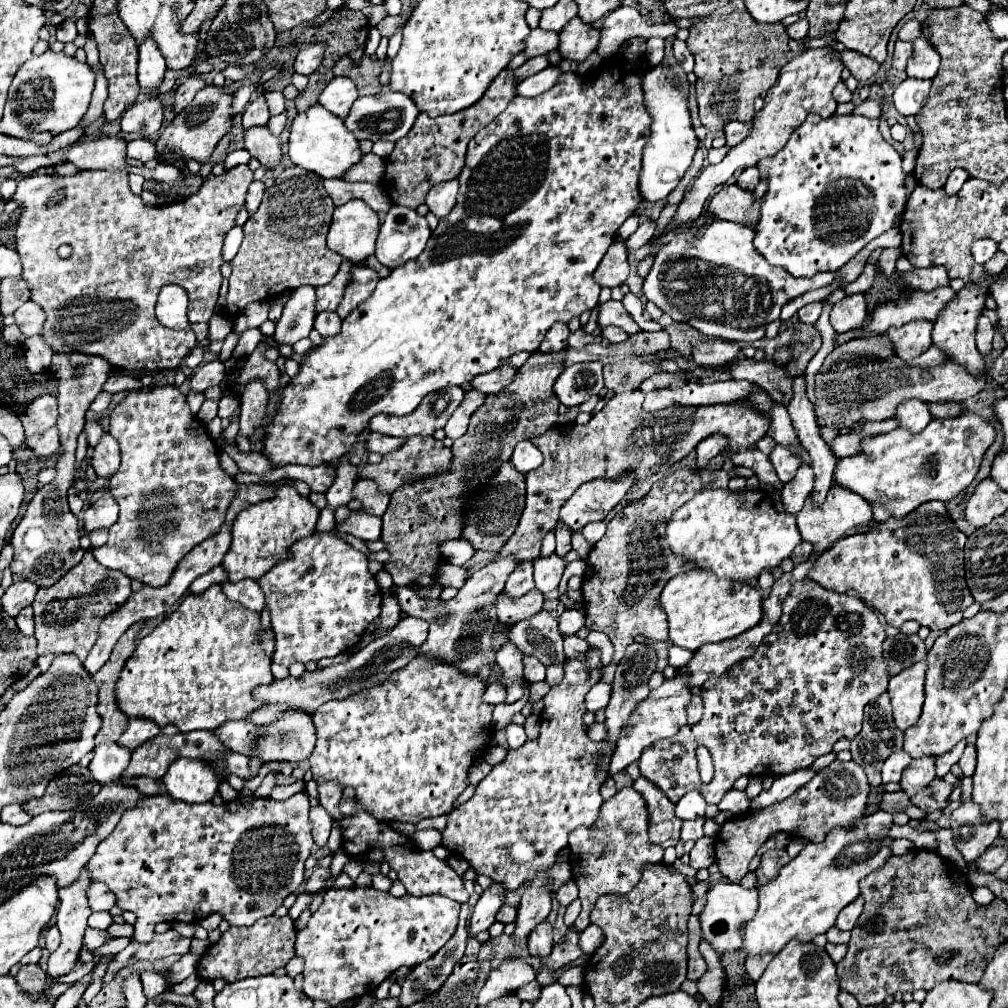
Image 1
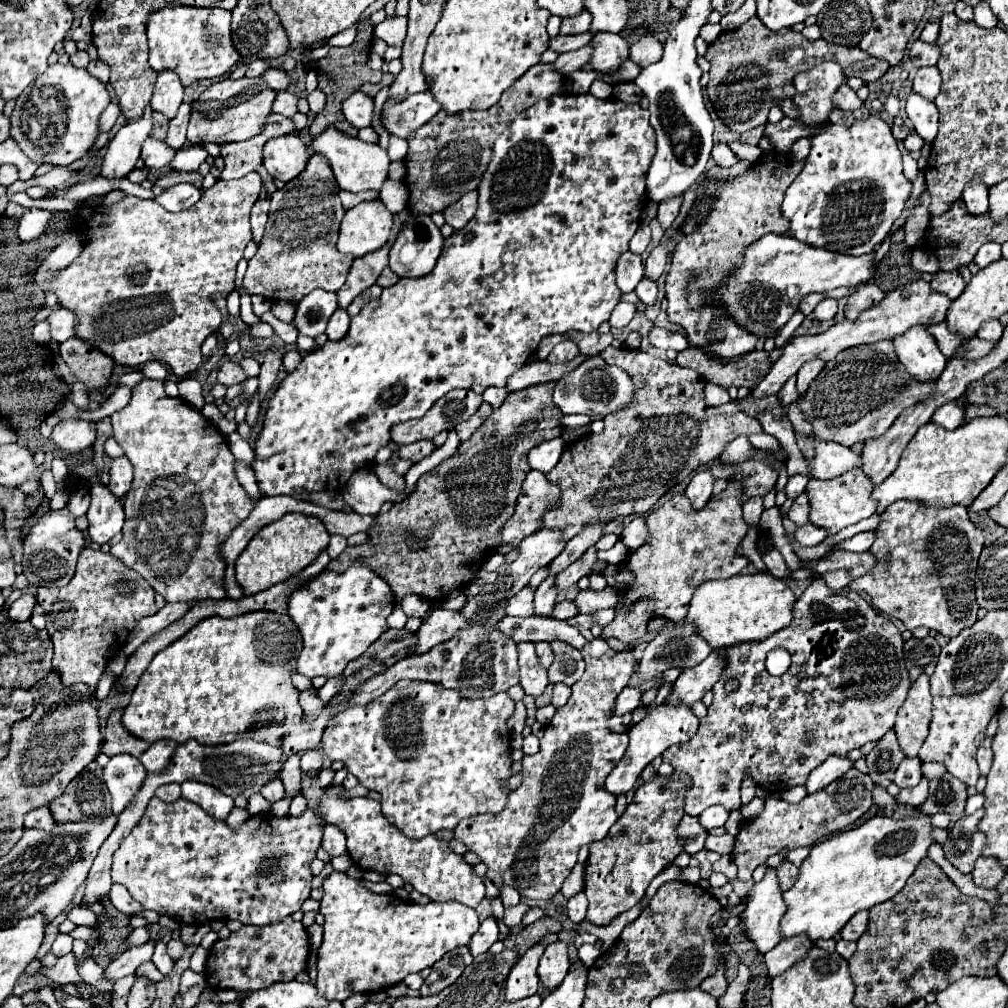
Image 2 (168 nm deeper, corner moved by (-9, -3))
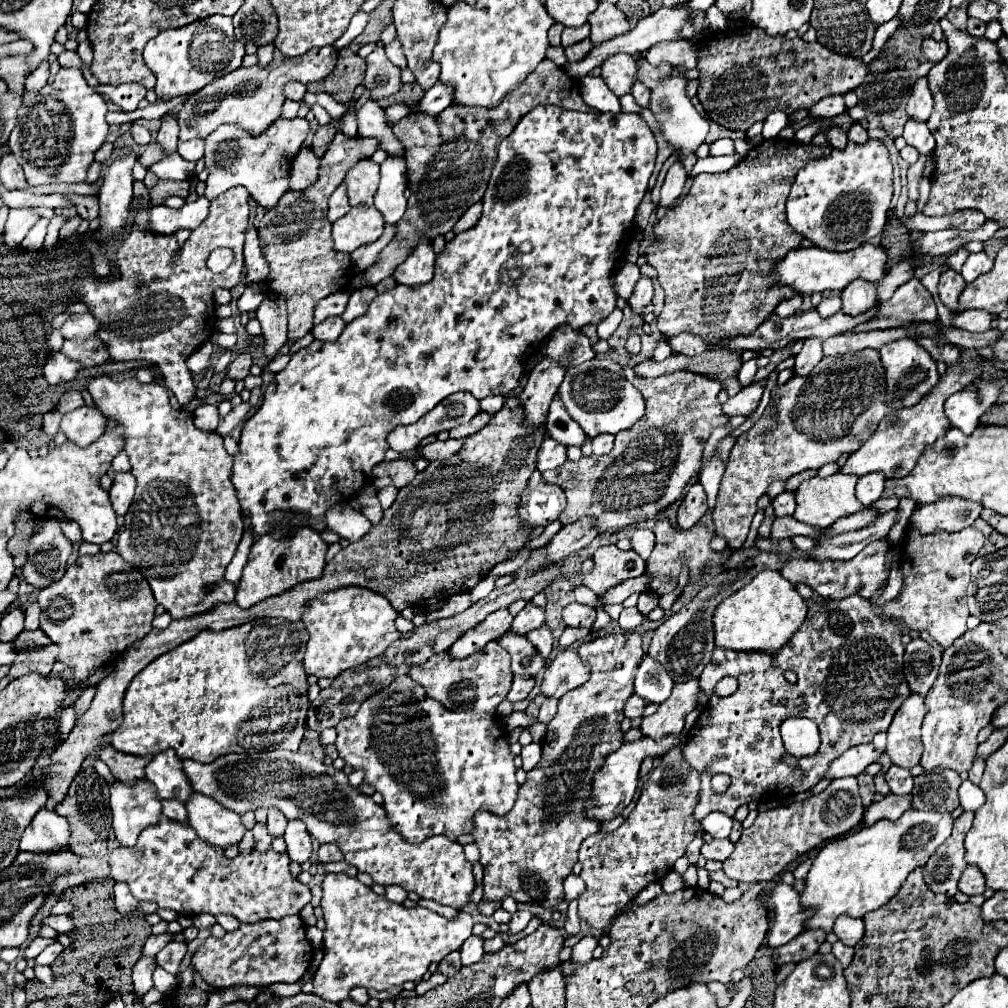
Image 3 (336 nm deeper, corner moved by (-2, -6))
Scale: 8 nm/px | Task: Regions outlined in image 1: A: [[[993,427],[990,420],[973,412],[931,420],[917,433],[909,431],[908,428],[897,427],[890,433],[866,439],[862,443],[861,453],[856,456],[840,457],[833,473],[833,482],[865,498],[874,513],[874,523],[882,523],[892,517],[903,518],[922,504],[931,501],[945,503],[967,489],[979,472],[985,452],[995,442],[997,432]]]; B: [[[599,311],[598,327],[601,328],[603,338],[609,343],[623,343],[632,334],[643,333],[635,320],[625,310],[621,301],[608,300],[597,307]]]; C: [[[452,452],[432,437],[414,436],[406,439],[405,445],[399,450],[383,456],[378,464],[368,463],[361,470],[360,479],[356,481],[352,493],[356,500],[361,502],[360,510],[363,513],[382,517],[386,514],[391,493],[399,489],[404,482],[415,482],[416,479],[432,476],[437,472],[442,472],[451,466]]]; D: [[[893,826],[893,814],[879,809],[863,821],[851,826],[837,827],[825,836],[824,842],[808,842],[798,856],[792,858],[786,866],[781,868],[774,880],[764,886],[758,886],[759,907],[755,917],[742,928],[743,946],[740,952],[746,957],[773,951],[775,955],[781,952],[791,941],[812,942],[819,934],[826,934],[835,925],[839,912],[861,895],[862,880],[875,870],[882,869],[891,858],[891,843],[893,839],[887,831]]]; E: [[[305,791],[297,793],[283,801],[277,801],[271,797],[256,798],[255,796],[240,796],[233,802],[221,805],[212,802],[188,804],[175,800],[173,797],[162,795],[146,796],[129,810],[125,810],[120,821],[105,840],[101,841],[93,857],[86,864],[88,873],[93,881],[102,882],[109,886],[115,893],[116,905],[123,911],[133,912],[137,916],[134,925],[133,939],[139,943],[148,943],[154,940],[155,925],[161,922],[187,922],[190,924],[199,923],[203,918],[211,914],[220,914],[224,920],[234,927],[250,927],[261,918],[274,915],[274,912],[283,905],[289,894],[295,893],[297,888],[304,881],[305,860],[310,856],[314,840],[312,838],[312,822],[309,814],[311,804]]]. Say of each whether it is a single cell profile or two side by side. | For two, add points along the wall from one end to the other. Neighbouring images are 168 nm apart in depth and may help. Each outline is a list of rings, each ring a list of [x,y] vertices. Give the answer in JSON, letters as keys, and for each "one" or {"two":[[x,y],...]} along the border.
{"A":"one","B":{"two":[[601,329],[608,325],[617,326],[630,334]]},"C":{"two":[[360,479],[372,479],[380,489],[390,494]]},"D":"one","E":"one"}

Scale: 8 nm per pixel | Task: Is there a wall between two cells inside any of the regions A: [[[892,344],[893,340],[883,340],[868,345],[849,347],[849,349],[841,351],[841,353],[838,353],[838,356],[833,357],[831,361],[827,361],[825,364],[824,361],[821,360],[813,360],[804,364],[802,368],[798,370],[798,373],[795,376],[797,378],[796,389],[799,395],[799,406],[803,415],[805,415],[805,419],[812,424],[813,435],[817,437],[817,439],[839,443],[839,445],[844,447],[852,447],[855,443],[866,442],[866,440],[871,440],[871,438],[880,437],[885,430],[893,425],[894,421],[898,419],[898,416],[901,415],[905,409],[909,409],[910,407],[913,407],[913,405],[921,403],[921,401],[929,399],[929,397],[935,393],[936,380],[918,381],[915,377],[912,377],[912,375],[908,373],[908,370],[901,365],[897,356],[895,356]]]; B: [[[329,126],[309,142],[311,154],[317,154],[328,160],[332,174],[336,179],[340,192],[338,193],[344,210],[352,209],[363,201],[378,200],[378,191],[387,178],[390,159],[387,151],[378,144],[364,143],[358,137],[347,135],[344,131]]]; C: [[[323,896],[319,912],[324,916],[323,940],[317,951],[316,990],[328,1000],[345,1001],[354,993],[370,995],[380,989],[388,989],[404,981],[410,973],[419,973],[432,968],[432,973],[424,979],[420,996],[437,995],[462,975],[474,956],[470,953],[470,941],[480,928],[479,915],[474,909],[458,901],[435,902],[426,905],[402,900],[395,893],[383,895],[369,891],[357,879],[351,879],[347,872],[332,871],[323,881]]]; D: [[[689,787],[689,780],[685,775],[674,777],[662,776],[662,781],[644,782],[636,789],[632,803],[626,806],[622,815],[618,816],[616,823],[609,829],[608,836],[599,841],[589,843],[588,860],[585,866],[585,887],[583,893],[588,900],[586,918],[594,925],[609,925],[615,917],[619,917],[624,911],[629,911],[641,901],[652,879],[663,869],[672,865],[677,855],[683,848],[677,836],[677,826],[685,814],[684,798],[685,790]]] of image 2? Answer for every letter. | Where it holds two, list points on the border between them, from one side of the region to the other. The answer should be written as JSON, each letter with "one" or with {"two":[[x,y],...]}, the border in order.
{"A":{"two":[[825,364],[811,383],[799,400]]},"B":{"two":[[341,190],[357,192],[375,189],[377,191]]},"C":{"two":[[468,945],[460,945],[448,951],[432,967]]},"D":"one"}

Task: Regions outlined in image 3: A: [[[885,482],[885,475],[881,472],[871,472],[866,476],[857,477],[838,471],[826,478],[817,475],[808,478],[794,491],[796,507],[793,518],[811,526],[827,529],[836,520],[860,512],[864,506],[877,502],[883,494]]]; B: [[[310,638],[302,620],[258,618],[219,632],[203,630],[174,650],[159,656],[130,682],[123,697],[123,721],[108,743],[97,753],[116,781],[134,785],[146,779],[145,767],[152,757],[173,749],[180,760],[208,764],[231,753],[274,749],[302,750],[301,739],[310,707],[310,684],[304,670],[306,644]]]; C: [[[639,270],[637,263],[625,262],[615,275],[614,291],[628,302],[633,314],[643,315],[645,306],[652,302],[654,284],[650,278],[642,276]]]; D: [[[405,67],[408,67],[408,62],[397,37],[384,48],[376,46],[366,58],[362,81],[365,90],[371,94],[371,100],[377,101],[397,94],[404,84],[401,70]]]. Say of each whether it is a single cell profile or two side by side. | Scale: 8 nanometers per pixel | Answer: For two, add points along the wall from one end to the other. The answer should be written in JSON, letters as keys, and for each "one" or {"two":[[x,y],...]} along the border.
{"A":{"two":[[858,477],[855,484],[855,496],[864,505]]},"B":{"two":[[107,743],[122,753],[132,755],[148,754],[151,757]]},"C":{"two":[[642,276],[636,282],[628,300]]},"D":{"two":[[384,48],[386,57],[402,68]]}}

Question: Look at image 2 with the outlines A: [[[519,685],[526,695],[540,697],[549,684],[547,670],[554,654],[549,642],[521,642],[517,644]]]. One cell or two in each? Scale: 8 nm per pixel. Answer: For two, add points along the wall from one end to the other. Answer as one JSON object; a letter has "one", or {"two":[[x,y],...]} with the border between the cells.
{"A":{"two":[[535,643],[534,651],[536,658],[539,664],[546,670]]}}

